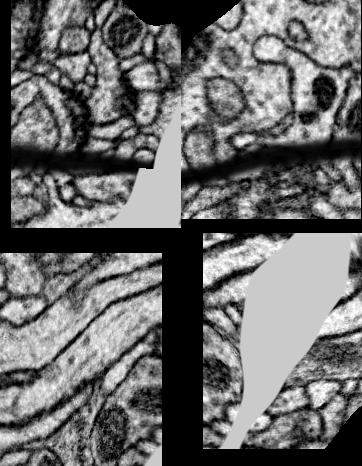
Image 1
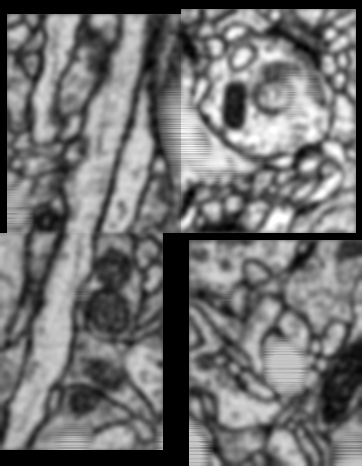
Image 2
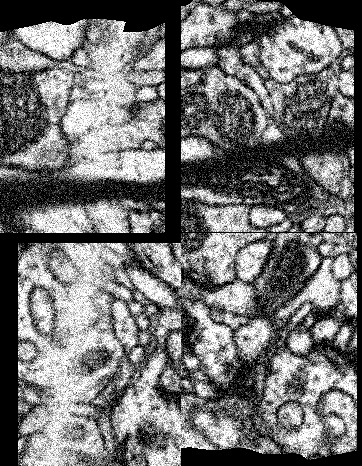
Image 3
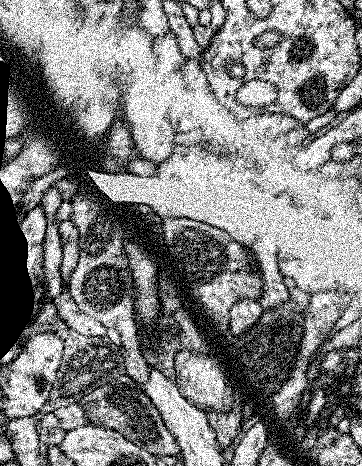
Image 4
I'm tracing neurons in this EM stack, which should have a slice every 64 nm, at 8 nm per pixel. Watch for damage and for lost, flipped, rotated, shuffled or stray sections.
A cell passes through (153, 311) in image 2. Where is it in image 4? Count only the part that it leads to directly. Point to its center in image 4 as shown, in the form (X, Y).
(68, 311)

